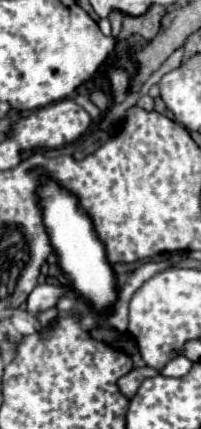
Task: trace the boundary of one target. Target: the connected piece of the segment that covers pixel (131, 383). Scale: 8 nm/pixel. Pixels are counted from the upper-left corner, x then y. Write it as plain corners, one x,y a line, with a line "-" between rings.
151,367
133,369
131,373
127,373
125,377
119,379
119,389
121,389
121,393
123,393
127,399
131,399
131,397
137,393
139,385
141,385
145,379
155,377
155,375
159,375
159,371
155,371
155,369
151,369

